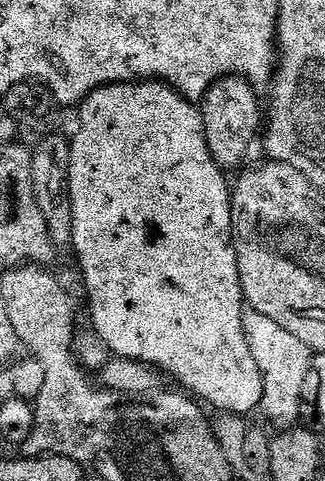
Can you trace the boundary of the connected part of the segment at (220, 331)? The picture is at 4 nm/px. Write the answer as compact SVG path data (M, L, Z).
M136 81L98 87L92 95L83 100L78 111L79 128L75 131L75 139L73 135L70 140L69 189L73 205L71 247L79 254L79 267L83 270L83 283L87 286L87 299L91 302L90 326L103 345L111 350L112 356L136 359L138 363L145 363L162 371L164 376L171 378L172 375L184 387L180 387L184 392L190 393L208 408L216 407L216 412L244 417L250 416L250 411L258 412L263 401L263 378L261 369L257 369L257 361L253 361L253 349L249 349L249 341L243 332L245 300L243 286L239 280L231 226L233 191L229 183L227 187L228 176L216 165L207 148L200 108L184 95L178 95L167 83Z

